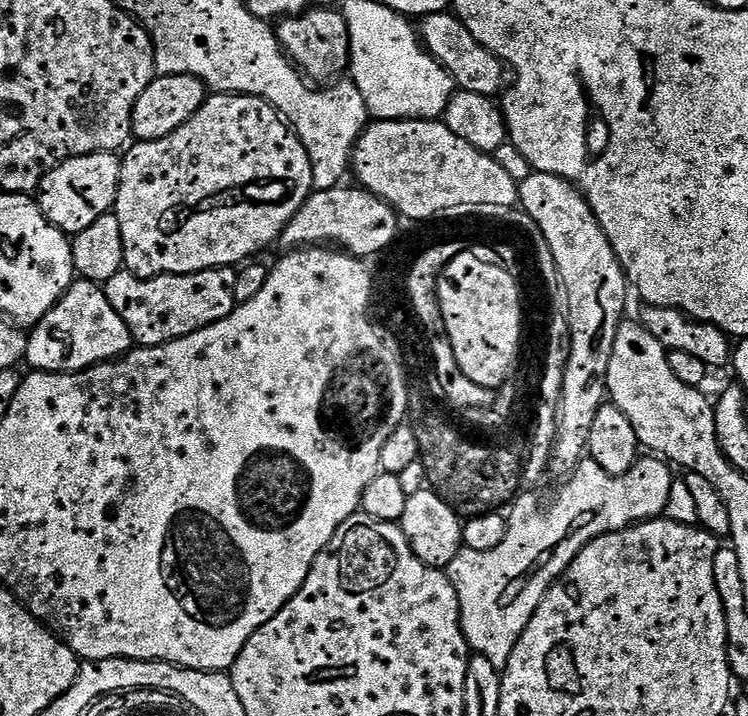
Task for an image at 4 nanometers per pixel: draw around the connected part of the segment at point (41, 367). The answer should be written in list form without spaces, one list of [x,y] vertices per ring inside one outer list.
[[[77,279],[68,293],[31,329],[26,360],[38,372],[81,372],[132,351],[134,341],[126,322],[110,306],[103,287]]]

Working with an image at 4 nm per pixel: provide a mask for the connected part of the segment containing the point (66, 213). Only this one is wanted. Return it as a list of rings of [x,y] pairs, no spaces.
[[[92,152],[56,165],[44,176],[36,194],[43,216],[56,228],[73,236],[113,209],[120,185],[121,157],[113,152]]]

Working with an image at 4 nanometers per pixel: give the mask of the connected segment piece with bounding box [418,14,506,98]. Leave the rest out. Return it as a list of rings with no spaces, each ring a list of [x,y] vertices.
[[[455,14],[451,20],[429,20],[425,16],[418,32],[422,37],[424,48],[436,48],[436,53],[431,55],[432,58],[452,77],[457,89],[493,98],[499,97],[505,91],[504,61],[497,58],[490,50],[486,50],[486,46],[478,43],[474,34],[466,30],[466,26]]]

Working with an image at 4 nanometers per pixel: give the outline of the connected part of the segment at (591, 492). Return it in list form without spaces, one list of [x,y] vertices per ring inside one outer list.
[[[591,458],[581,459],[580,463],[567,473],[564,485],[556,492],[556,497],[549,502],[548,508],[543,508],[532,496],[521,494],[516,497],[507,513],[508,529],[506,538],[502,538],[494,550],[470,550],[461,547],[460,553],[447,566],[448,577],[460,599],[460,629],[469,649],[475,655],[486,658],[490,666],[505,668],[510,662],[510,654],[514,654],[514,646],[526,630],[530,618],[534,618],[534,610],[542,602],[548,588],[574,562],[574,558],[594,538],[605,536],[608,532],[617,532],[633,524],[643,524],[646,520],[661,517],[669,504],[669,498],[674,492],[672,487],[672,472],[663,459],[637,459],[630,470],[621,476],[611,476],[598,466]]]

